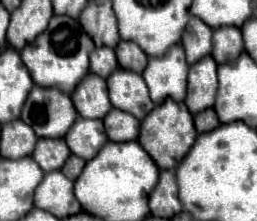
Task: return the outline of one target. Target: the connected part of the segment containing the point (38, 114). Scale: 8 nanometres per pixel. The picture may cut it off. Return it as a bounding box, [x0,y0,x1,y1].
[22,85,78,137]

